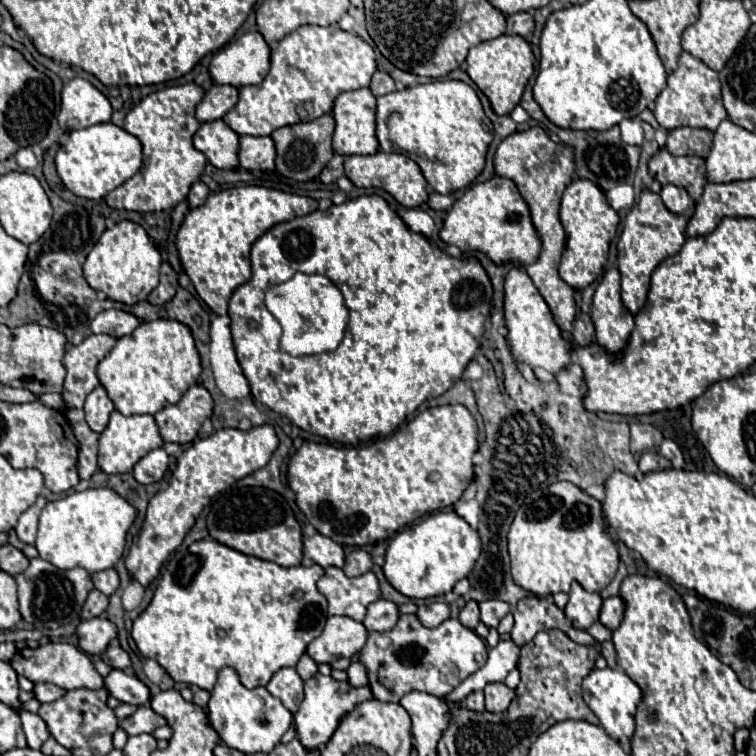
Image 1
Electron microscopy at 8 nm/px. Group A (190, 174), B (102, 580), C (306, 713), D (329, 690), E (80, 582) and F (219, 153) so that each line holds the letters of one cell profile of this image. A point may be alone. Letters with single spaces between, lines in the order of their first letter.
A
B
C D
E
F

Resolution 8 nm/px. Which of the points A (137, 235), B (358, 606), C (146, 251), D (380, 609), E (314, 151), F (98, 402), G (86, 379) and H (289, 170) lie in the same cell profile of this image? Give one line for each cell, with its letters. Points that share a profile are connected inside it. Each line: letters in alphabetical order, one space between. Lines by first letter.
A C
B
D
E H
F
G

